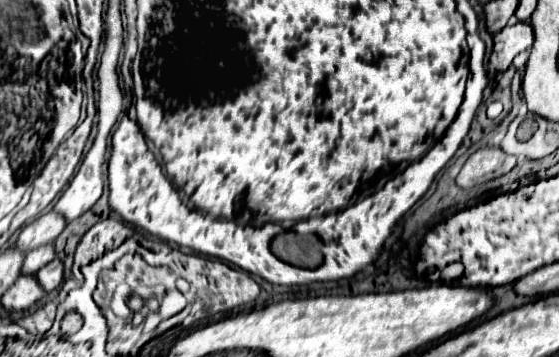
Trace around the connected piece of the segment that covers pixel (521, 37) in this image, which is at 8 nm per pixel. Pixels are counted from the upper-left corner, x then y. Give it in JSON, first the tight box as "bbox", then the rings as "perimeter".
{"bbox":[489,23,533,73],"perimeter":[[[527,23],[507,25],[493,37],[493,51],[489,57],[489,67],[497,73],[503,73],[515,55],[533,45],[533,29]]]}

